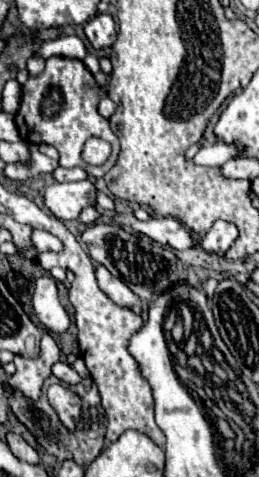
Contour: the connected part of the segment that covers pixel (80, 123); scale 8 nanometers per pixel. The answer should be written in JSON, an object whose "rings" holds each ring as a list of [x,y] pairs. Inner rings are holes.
{"rings":[[[48,58],[46,72],[36,78],[28,78],[22,86],[22,102],[16,112],[16,126],[24,142],[50,144],[58,150],[58,164],[64,168],[84,168],[90,178],[104,176],[118,158],[120,144],[106,118],[98,114],[98,102],[106,96],[106,88],[98,86],[92,72],[80,60],[72,58]],[[88,138],[102,138],[112,144],[112,156],[104,166],[90,166],[82,160],[82,146]]]}

